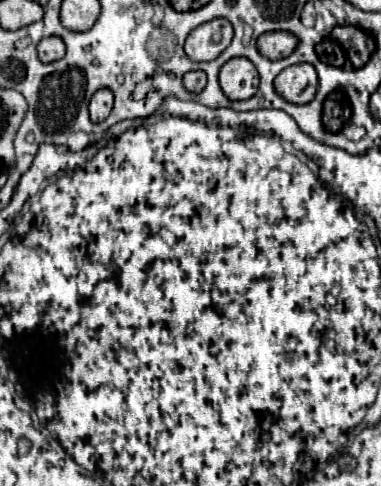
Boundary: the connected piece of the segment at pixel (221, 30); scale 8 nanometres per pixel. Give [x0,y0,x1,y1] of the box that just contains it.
[184,17,234,61]

